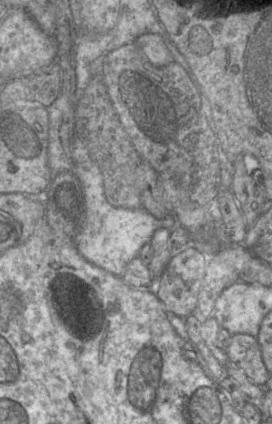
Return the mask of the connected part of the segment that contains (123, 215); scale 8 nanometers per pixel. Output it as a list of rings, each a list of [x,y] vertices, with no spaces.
[[[64,119],[57,120],[52,132],[48,133],[48,166],[50,178],[55,173],[73,171],[82,188],[83,193],[83,219],[74,237],[74,242],[79,253],[90,263],[120,276],[127,264],[137,258],[142,246],[150,243],[154,232],[159,228],[167,228],[172,231],[180,225],[174,215],[170,214],[165,219],[157,219],[144,209],[128,209],[112,206],[104,191],[103,174],[98,164],[90,159],[81,164],[75,164],[70,147],[63,147],[59,129]]]

